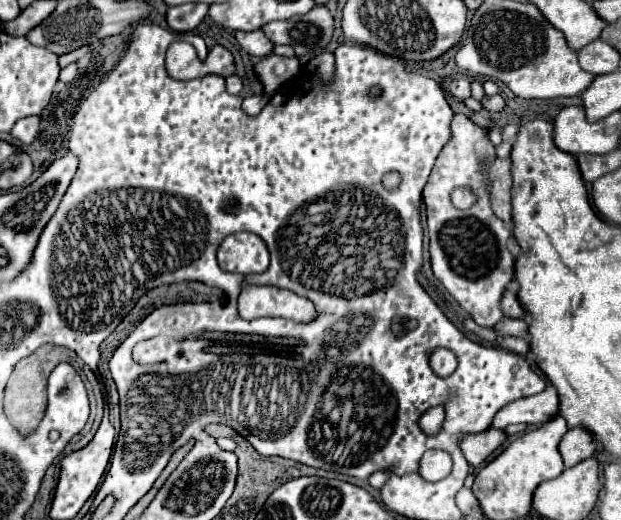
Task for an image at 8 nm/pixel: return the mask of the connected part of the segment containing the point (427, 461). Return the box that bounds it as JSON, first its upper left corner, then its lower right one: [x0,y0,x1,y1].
[419,451,453,482]

